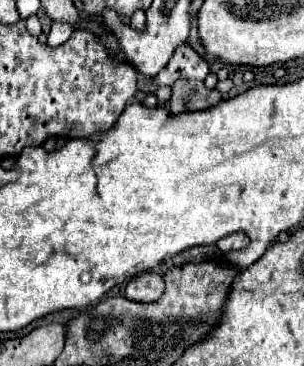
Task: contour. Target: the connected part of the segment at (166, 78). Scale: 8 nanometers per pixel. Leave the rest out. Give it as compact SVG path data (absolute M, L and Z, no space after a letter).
M181 43L175 49L171 61L153 77L153 85L157 87L173 85L173 81L177 81L179 77L203 81L207 73L209 73L207 61L189 43Z

